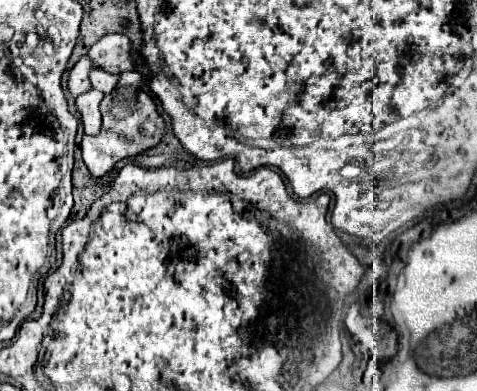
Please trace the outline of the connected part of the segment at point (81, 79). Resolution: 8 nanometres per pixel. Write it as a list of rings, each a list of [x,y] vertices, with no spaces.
[[[82,56],[82,58],[76,62],[76,66],[70,70],[68,90],[70,90],[70,94],[72,94],[74,98],[92,88],[90,78],[88,78],[88,74],[90,74],[92,68],[94,68],[94,62],[90,60],[90,56]]]

